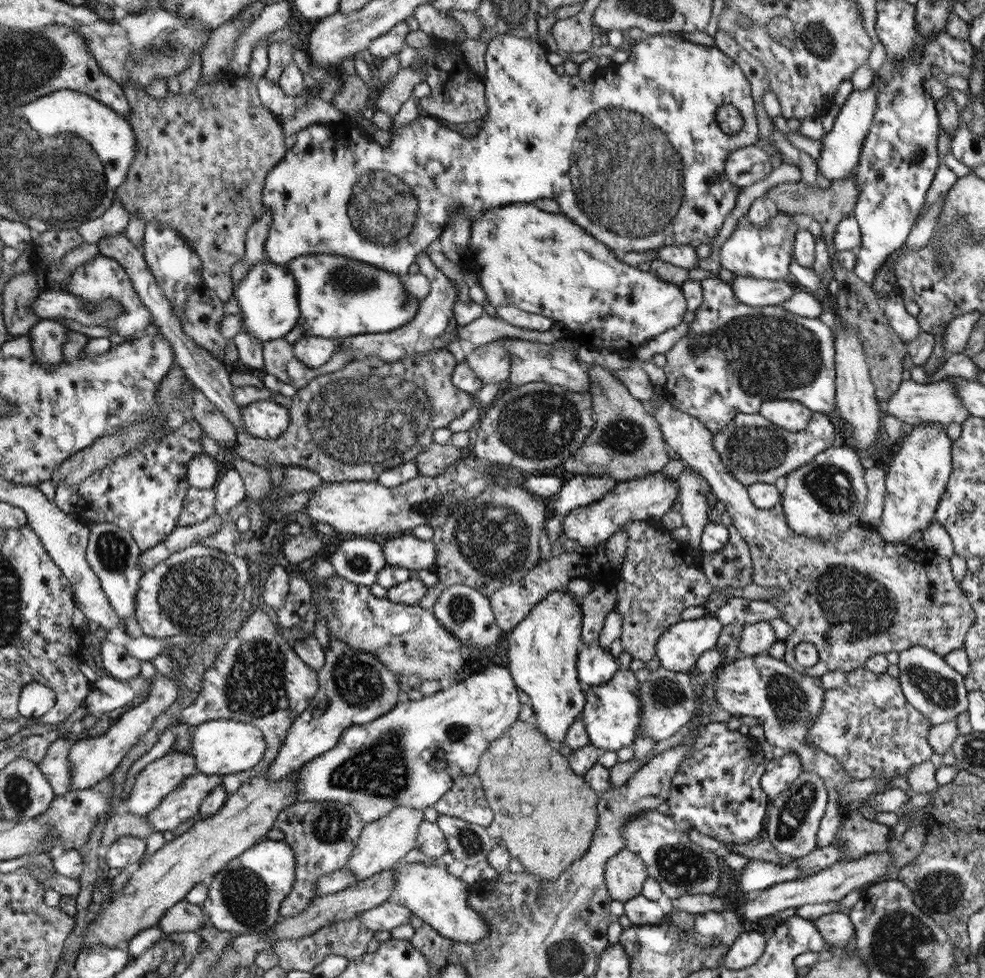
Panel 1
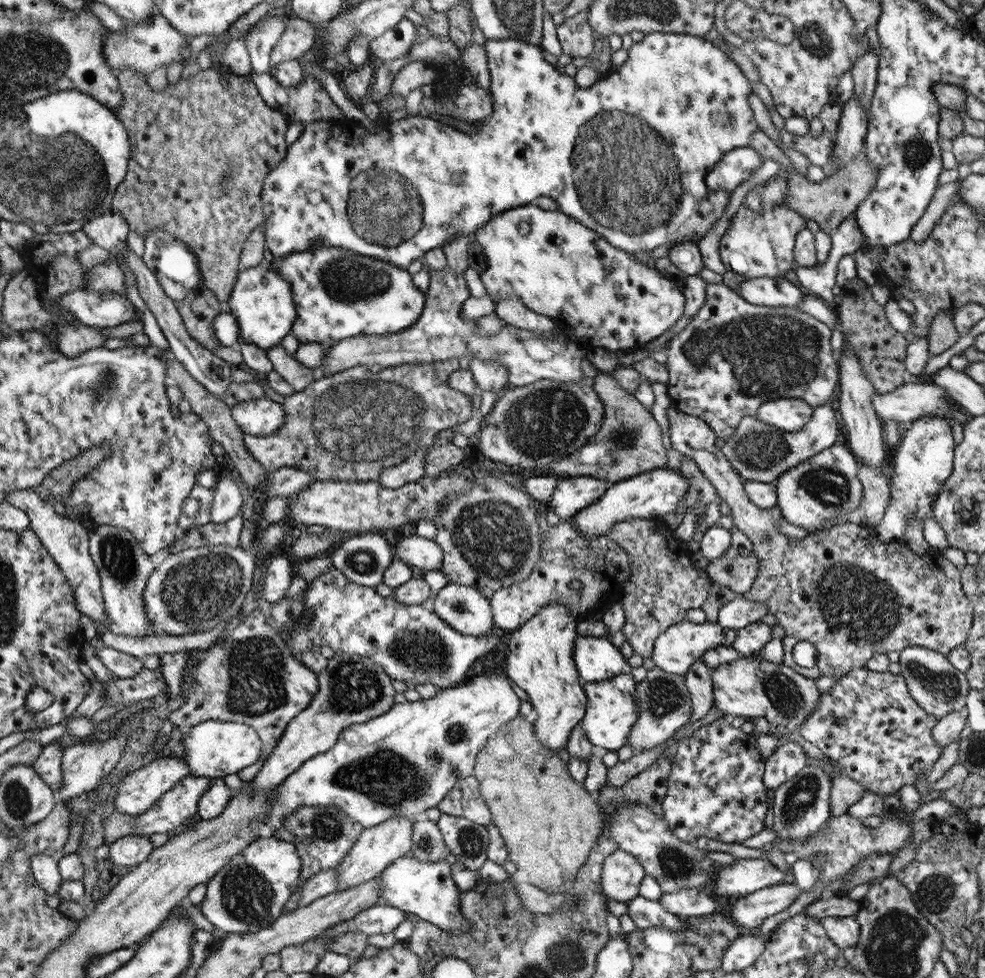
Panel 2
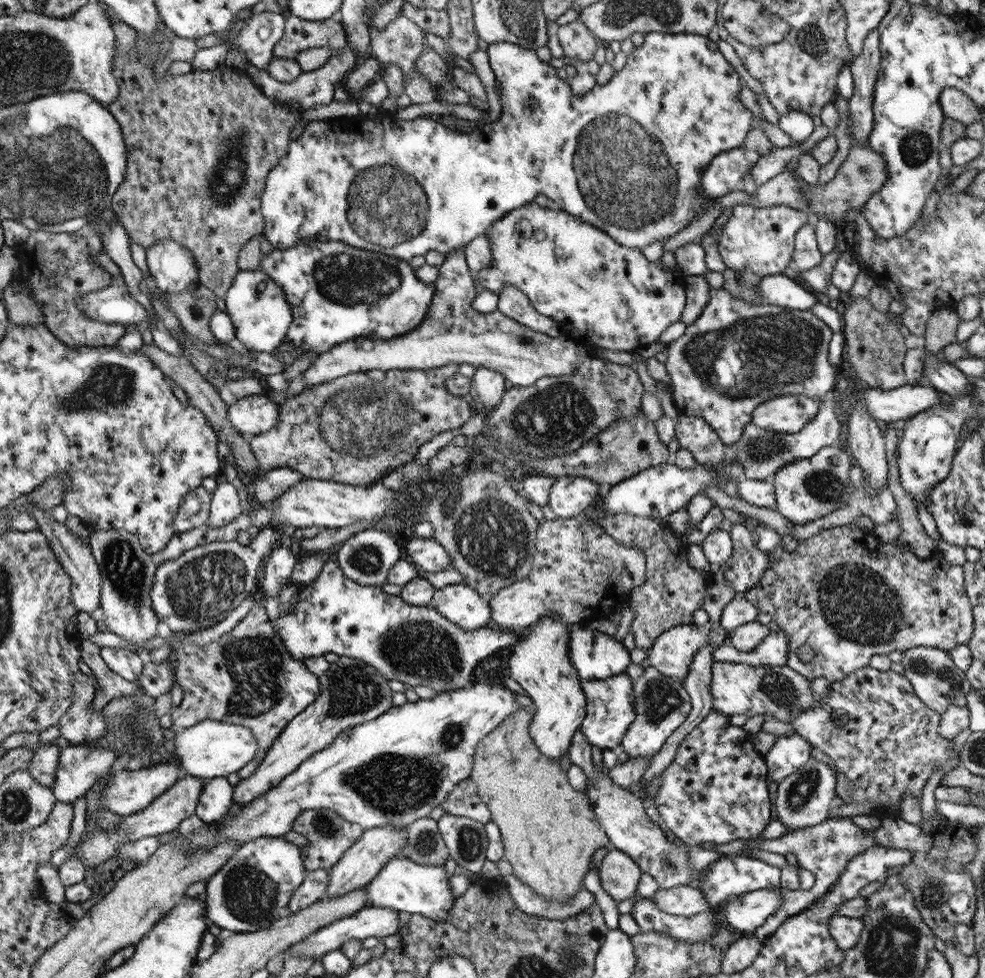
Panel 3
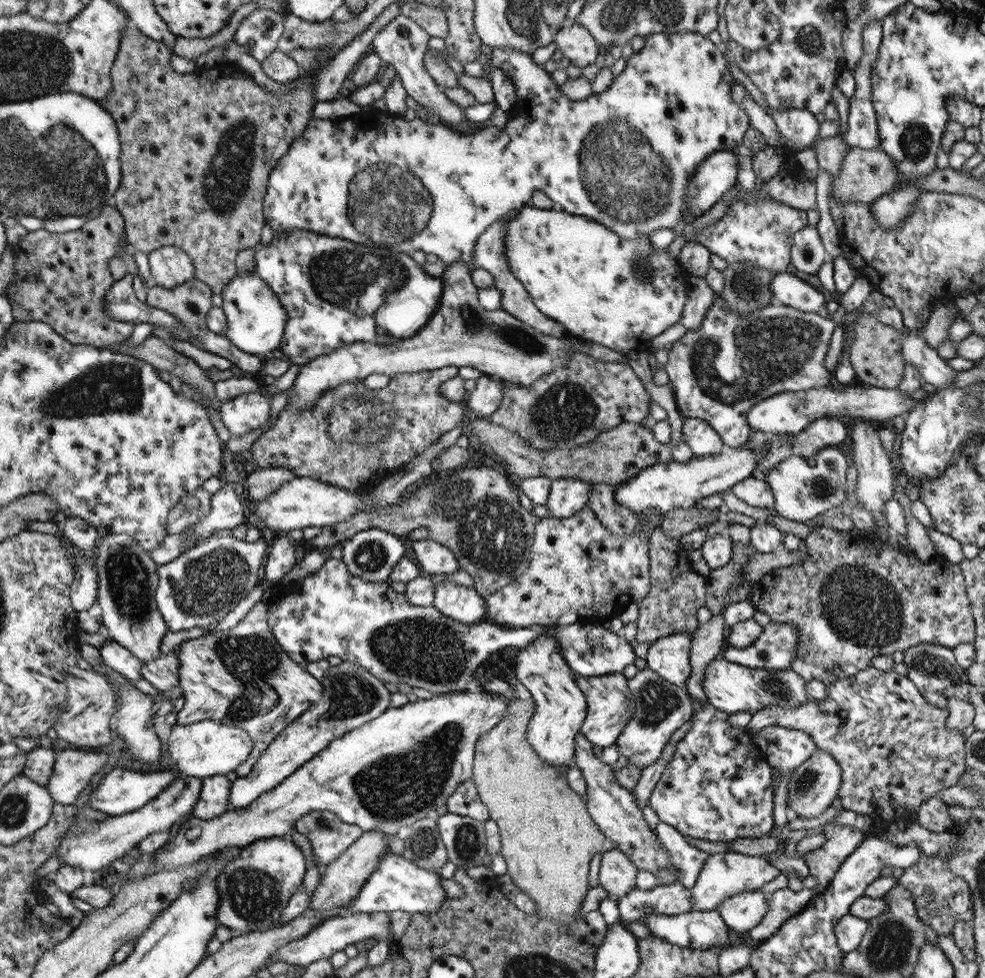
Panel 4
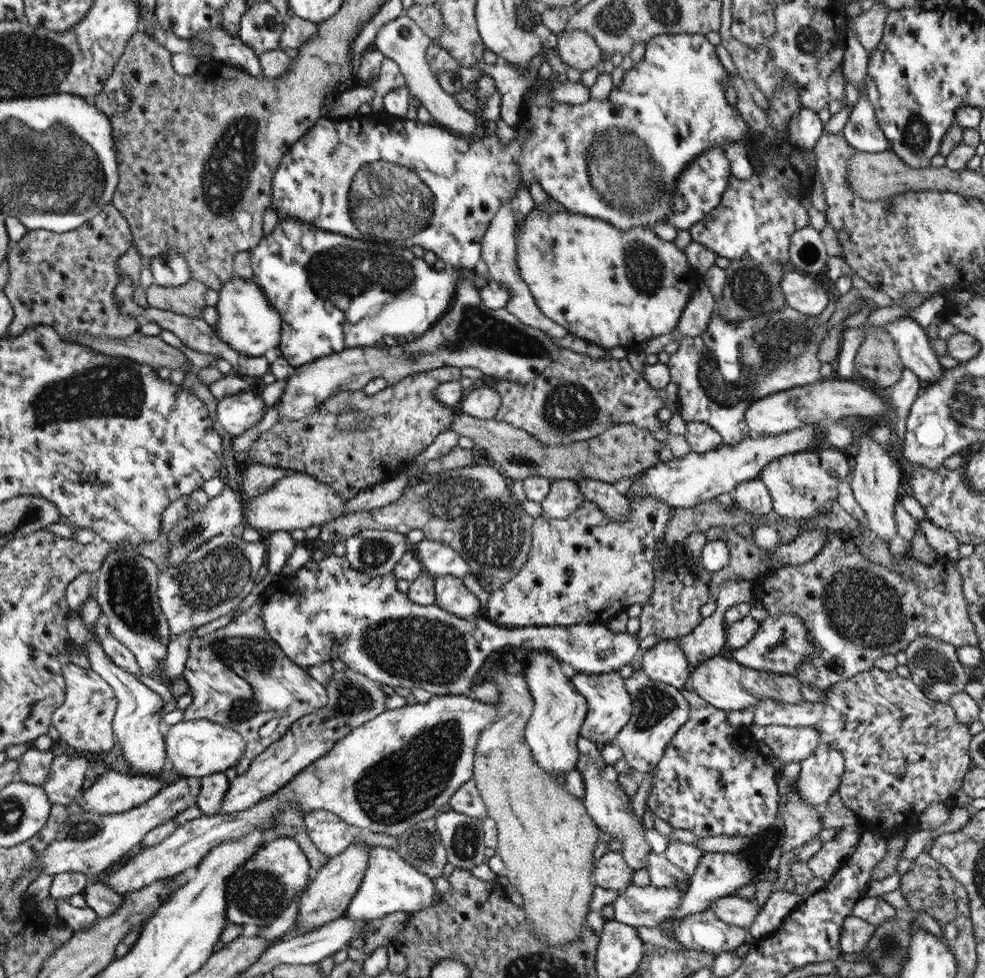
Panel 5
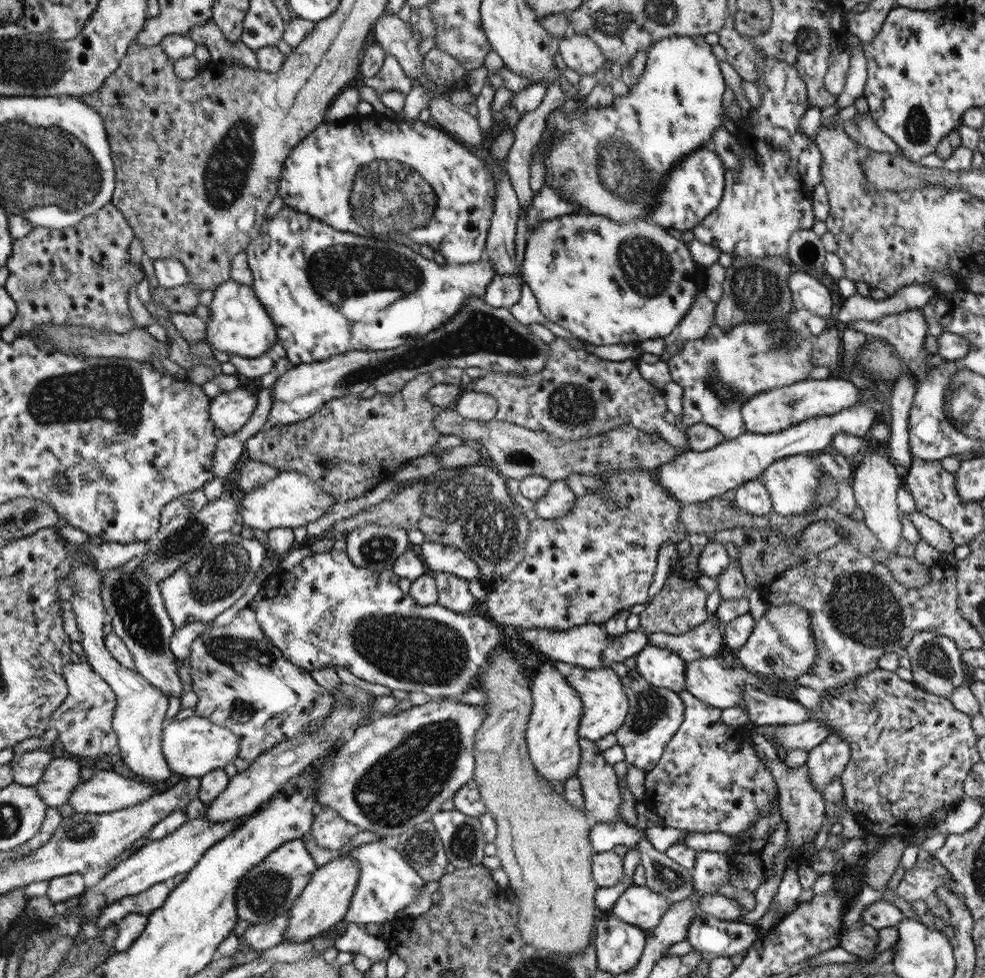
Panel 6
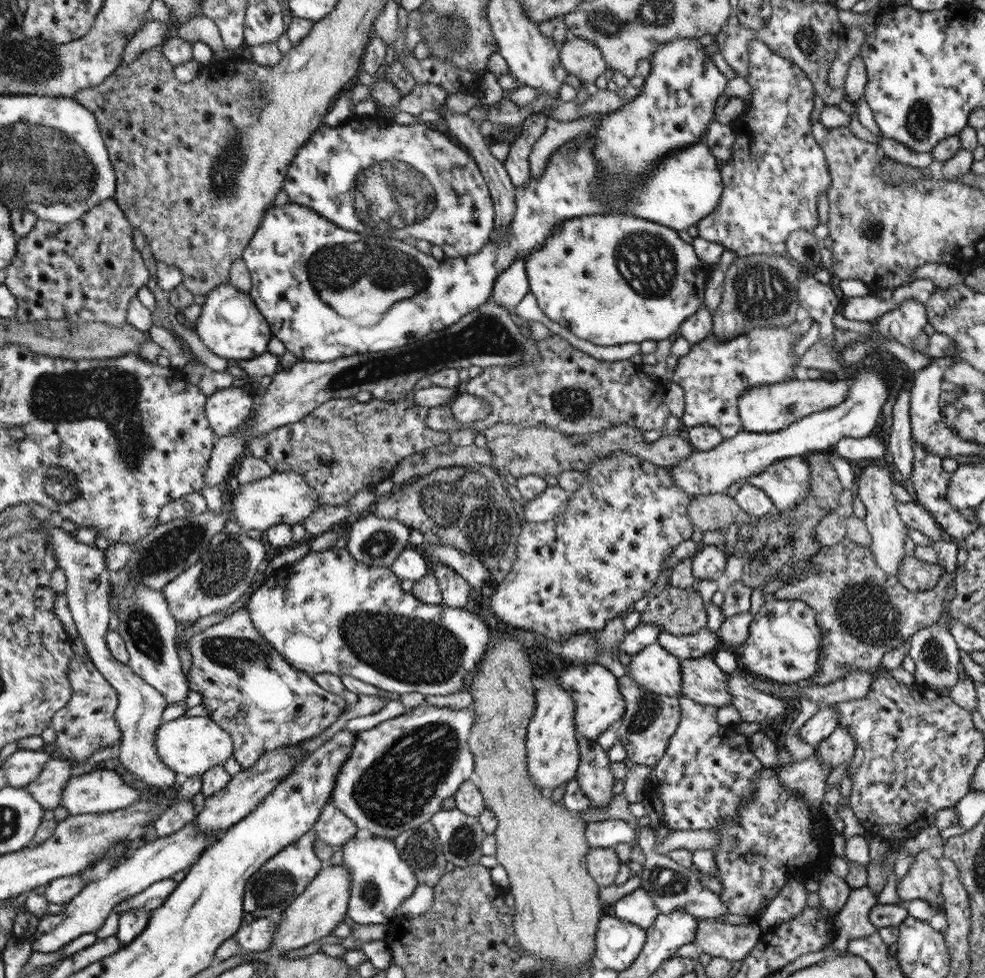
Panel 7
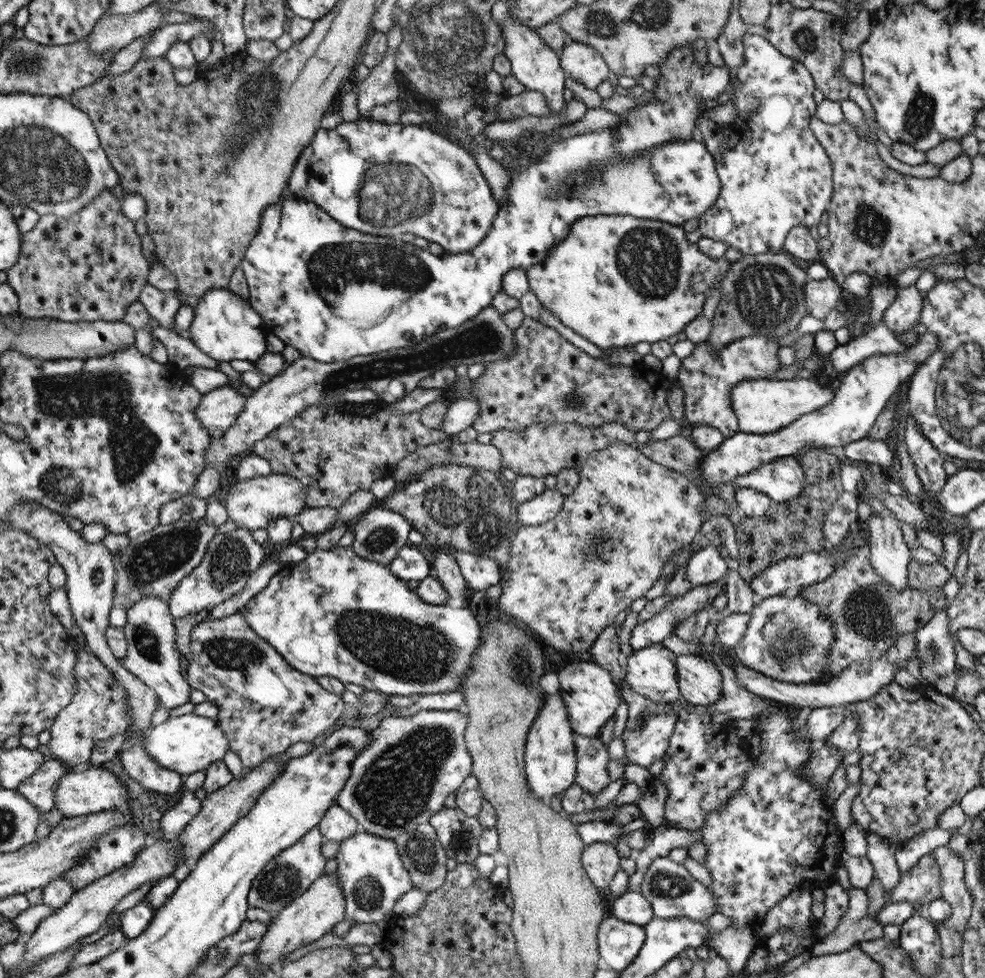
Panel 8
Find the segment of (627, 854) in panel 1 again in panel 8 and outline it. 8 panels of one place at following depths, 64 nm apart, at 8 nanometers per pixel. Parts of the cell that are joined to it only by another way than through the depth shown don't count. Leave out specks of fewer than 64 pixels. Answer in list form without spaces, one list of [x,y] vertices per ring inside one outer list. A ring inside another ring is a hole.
[[[595,842],[586,845],[580,864],[590,881],[603,892],[621,870],[620,860],[614,843]]]

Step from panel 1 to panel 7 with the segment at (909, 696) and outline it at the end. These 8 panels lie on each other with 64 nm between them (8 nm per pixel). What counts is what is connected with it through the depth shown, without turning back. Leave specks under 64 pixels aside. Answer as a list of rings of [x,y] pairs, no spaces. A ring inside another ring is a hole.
[[[955,580],[953,584],[949,584],[946,588],[946,610],[942,612],[942,616],[939,617],[939,621],[932,626],[927,626],[922,630],[913,634],[908,640],[908,656],[914,661],[916,667],[916,673],[913,675],[919,686],[926,686],[930,690],[937,691],[938,693],[945,693],[951,689],[960,678],[962,678],[963,672],[961,670],[960,663],[960,649],[957,642],[949,631],[950,608],[949,604],[955,596]]]

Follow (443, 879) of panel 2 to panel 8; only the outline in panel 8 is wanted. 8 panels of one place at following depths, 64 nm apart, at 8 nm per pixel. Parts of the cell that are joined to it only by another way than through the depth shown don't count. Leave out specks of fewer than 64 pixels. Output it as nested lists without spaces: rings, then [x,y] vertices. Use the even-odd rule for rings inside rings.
[[[356,833],[340,842],[337,852],[338,870],[342,896],[346,902],[346,918],[354,921],[380,922],[394,915],[396,902],[412,890],[412,880],[402,863],[397,844],[393,839],[374,834]]]

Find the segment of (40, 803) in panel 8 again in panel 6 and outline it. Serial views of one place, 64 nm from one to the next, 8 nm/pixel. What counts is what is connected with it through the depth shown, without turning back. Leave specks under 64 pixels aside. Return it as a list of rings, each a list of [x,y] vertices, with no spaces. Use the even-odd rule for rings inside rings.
[[[56,757],[34,788],[50,808],[60,807],[69,802],[70,793],[83,780],[80,771],[80,764],[73,759]]]

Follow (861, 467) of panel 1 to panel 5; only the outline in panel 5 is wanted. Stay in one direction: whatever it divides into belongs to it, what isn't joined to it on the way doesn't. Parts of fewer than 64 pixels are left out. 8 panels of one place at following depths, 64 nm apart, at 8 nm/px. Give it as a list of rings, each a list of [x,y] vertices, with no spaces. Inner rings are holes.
[[[829,448],[810,453],[788,454],[770,462],[758,478],[767,486],[773,510],[780,517],[810,519],[822,508],[829,508],[838,498],[838,482],[849,479],[853,462],[840,451]]]

